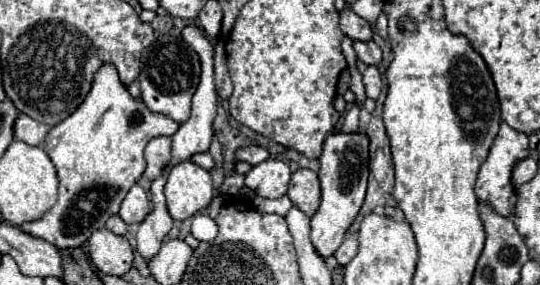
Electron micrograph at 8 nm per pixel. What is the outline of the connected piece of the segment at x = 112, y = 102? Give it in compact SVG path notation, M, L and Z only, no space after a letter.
M102 64L84 102L66 120L50 128L42 144L58 172L58 202L44 218L20 228L44 240L60 240L60 248L82 246L92 232L104 228L110 216L118 214L128 190L144 174L146 144L156 136L174 134L178 128L180 124L172 118L150 112L140 98L132 98L114 64Z

